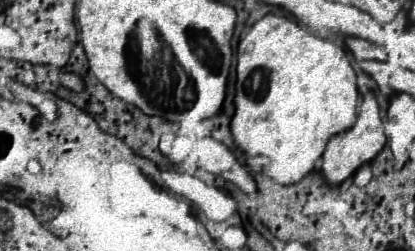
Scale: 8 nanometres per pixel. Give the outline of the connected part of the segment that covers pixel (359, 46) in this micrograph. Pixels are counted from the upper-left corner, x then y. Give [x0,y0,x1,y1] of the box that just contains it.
[346,37,386,61]

